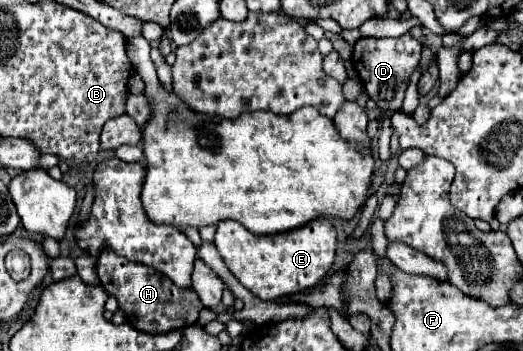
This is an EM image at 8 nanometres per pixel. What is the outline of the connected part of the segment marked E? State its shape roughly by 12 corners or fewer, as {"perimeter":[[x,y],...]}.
{"perimeter":[[328,218],[256,236],[234,220],[214,244],[262,300],[312,288],[334,262]]}

